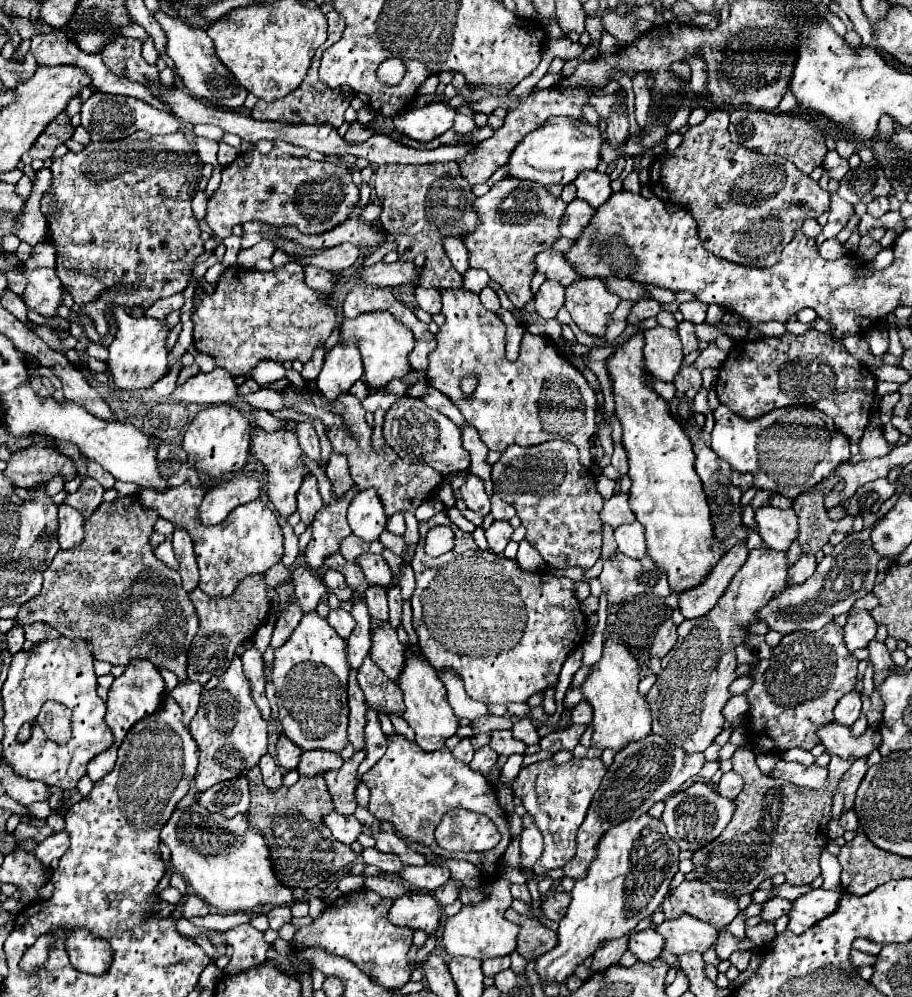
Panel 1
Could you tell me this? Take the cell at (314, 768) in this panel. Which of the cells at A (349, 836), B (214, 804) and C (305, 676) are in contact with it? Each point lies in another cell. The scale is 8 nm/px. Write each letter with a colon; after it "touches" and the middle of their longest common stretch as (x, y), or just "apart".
A: apart
B: apart
C: touches (323, 749)

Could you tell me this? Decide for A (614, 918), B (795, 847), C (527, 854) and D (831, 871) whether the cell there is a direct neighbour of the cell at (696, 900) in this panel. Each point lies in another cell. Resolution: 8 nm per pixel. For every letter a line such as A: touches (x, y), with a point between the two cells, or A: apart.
A: touches (663, 900)
B: touches (715, 889)
C: apart
D: apart

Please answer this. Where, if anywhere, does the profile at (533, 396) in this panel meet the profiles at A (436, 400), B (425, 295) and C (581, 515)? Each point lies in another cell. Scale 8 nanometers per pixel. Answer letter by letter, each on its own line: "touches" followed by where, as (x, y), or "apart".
A: touches (450, 401)
B: touches (441, 301)
C: touches (552, 440)

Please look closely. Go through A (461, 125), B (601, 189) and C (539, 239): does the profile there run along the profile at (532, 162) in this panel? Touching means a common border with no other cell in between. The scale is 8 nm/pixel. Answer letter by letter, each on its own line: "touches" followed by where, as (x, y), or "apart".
A: apart
B: touches (582, 172)
C: touches (527, 179)

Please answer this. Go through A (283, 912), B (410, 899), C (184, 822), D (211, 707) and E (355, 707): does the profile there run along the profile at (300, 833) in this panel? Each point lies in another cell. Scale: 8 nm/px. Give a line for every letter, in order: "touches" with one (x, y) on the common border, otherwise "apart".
A: apart
B: apart
C: touches (268, 851)
D: touches (250, 768)
E: apart

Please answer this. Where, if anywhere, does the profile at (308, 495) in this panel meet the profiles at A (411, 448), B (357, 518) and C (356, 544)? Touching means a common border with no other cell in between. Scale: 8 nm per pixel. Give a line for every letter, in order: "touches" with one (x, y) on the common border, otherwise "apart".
A: apart
B: apart
C: apart

